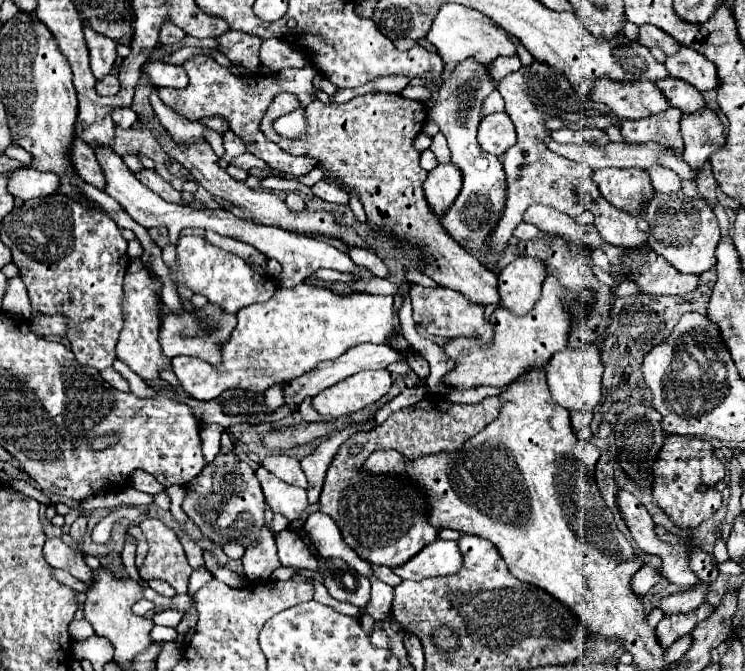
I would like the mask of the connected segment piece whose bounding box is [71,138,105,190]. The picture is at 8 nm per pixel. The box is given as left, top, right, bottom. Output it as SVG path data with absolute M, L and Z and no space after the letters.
M79 138L73 142L71 162L73 162L77 174L79 174L87 184L93 184L93 186L99 188L99 190L105 190L103 170L101 170L95 152L93 152L83 140L79 140Z

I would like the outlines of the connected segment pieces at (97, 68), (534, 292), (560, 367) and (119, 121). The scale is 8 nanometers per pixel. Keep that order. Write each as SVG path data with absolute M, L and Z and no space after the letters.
M85 24L85 40L89 46L89 54L91 54L91 70L95 78L101 80L103 76L109 74L109 70L113 68L113 62L117 60L117 54L115 54L117 42L91 30L89 24Z
M515 258L499 274L501 306L515 316L527 314L541 296L543 280L543 262L537 258Z
M591 342L587 346L581 346L577 350L561 350L557 352L547 368L547 384L551 390L553 400L563 406L565 410L573 412L589 412L593 410L601 400L601 376L603 376L603 364L599 356L599 348Z
M119 108L119 110L115 110L115 114L111 114L111 118L121 128L131 128L139 120L139 116L133 108Z

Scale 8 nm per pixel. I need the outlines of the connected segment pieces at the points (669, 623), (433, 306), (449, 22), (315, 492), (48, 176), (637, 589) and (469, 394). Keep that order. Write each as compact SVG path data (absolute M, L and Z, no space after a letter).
M705 602L703 606L699 606L699 608L693 610L693 612L663 616L663 620L659 622L659 626L657 626L657 630L655 630L659 644L663 644L665 650L667 650L675 640L679 640L679 638L685 636L685 634L691 634L691 630L693 630L699 622L703 622L705 618L709 618L711 614L713 614L713 606Z
M413 284L409 290L409 296L413 300L413 320L417 326L427 330L427 334L443 336L443 338L475 336L475 338L481 338L483 342L491 342L493 330L491 330L489 320L485 320L485 316L483 316L485 306L467 302L467 298L463 298L463 294L459 294L457 290L443 288L443 286L425 288L421 284Z
M459 4L441 6L441 10L427 34L427 40L437 46L439 56L443 58L445 66L459 64L467 58L473 58L475 62L489 66L499 56L517 56L517 46L513 44L513 40L509 38L509 34L503 28L499 28L495 22L491 22L485 14L463 8Z
M367 420L363 424L351 424L349 428L343 428L343 430L335 432L335 434L329 434L329 438L323 440L313 454L309 454L307 458L301 460L301 468L303 468L303 472L305 472L307 480L309 480L309 486L307 486L307 500L309 500L309 504L315 504L319 500L327 468L329 468L333 456L337 454L339 446L349 436L353 436L357 432L369 432L373 428L375 428L373 420Z
M33 168L9 170L7 178L9 178L7 192L13 194L15 198L21 198L21 200L51 196L59 188L59 178L55 174L39 172Z
M641 566L631 578L631 590L637 596L645 596L659 580L661 580L661 576L657 570L653 570L651 566Z
M479 386L479 388L467 388L467 390L451 390L445 398L447 398L447 402L455 402L455 404L479 404L487 396L495 396L499 392L501 392L501 388Z

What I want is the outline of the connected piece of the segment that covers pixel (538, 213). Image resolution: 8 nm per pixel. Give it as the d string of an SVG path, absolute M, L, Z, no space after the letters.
M543 204L529 206L523 214L523 220L535 224L539 230L543 230L547 234L563 236L569 242L585 244L589 248L599 246L599 232L595 230L593 224L579 226L579 224L575 224L575 220L569 214L563 214L551 206L543 206Z

